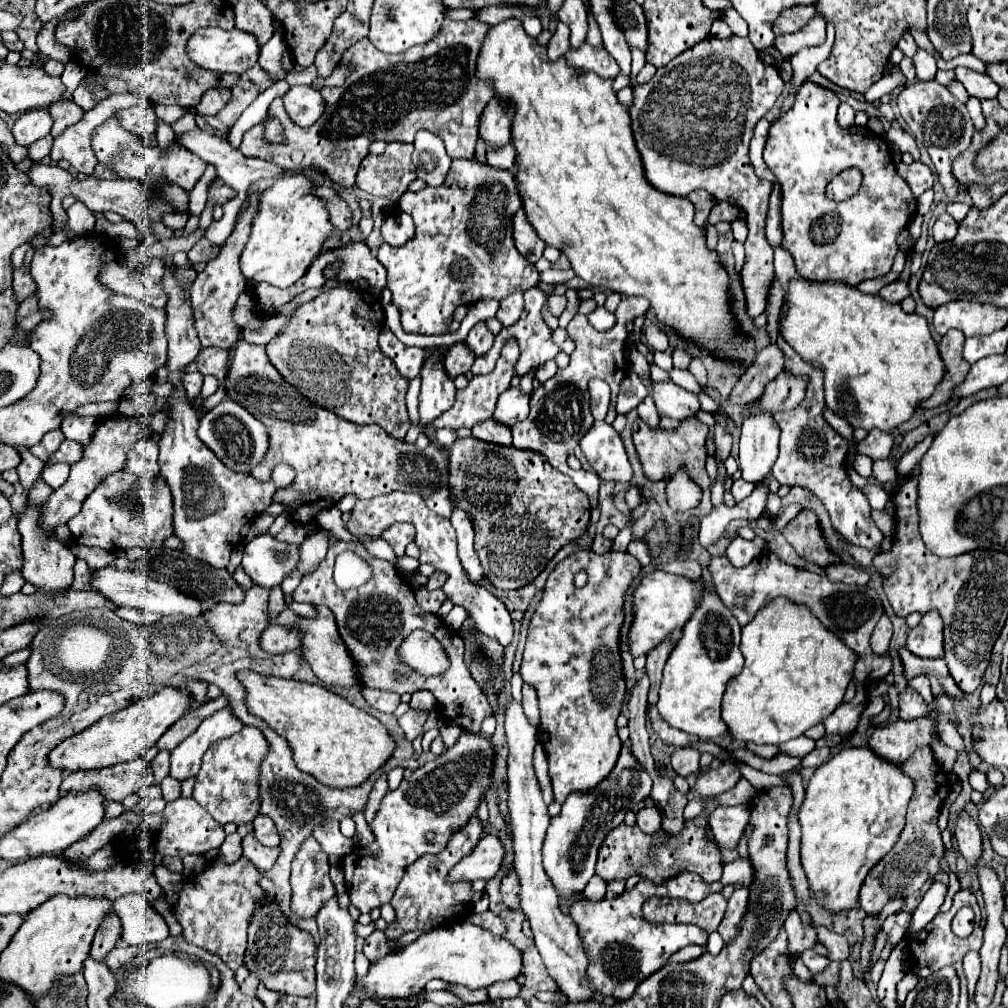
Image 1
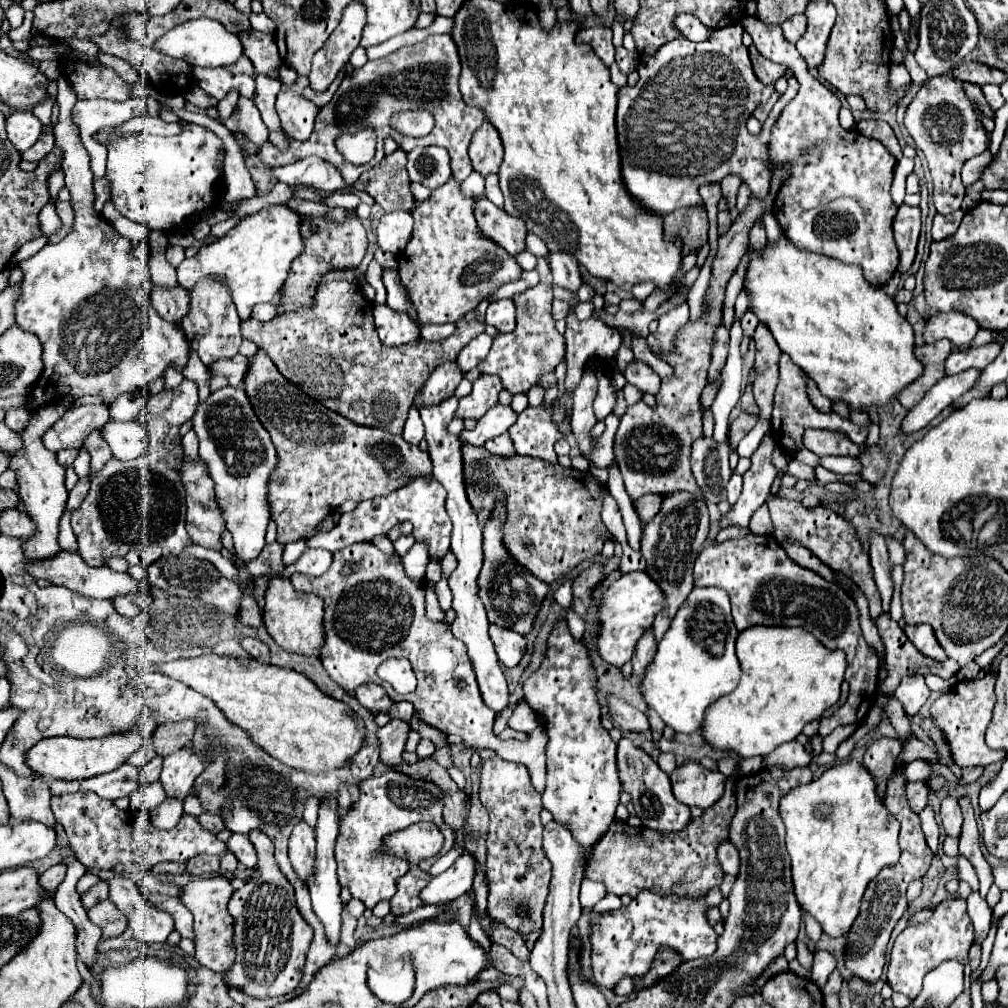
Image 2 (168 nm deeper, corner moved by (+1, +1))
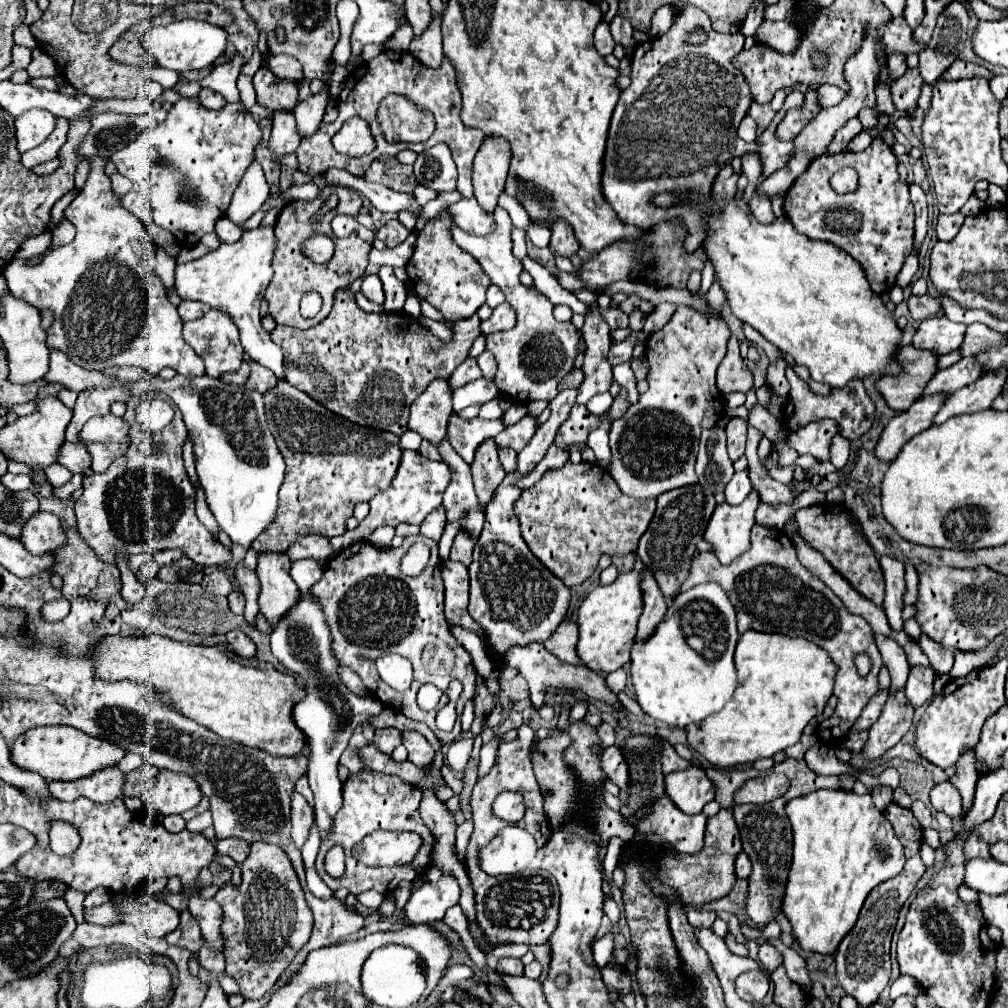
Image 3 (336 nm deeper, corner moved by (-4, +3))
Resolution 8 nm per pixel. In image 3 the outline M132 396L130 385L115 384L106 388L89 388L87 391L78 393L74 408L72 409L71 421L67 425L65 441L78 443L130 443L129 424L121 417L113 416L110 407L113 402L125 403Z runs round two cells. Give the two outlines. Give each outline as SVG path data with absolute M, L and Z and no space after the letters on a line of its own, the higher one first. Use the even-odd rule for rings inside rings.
M115 384L106 388L89 388L87 391L78 393L74 408L72 409L71 421L67 425L65 441L78 443L79 432L87 420L94 416L110 414L113 402L125 403L132 396L130 385Z
M110 413L87 420L78 436L81 443L130 443L129 430L123 418Z

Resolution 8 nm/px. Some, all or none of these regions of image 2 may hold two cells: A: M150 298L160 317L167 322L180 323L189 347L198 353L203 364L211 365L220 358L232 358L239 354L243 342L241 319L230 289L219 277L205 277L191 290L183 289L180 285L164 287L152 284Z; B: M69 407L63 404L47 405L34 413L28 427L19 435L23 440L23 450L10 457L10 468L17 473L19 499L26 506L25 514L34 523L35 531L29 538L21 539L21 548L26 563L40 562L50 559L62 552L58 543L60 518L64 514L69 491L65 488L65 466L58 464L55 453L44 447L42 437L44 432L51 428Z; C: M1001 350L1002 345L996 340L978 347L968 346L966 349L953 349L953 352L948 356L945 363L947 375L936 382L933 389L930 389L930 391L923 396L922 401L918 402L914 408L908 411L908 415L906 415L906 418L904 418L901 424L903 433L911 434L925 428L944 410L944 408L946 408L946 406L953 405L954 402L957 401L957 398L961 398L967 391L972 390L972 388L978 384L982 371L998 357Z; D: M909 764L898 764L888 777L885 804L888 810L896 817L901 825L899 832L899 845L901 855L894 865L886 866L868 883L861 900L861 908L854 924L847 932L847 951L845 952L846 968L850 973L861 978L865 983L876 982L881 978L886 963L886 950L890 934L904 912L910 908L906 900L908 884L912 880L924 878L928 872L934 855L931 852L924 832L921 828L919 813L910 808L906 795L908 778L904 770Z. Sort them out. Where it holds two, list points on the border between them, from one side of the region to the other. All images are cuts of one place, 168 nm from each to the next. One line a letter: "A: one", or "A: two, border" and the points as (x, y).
A: two, border (189, 290), (188, 309), (179, 322)
B: one
C: two, border (982, 370), (967, 368), (947, 375)
D: one

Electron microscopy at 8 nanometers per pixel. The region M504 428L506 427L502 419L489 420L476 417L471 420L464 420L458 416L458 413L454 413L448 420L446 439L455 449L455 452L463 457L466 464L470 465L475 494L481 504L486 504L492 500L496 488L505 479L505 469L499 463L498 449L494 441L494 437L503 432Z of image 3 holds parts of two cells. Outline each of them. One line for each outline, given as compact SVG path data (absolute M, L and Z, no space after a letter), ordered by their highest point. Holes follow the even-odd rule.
M454 413L448 420L446 439L455 452L463 457L466 464L470 465L479 444L488 439L494 439L503 432L504 428L506 427L502 419L489 420L476 417L464 420L458 416L458 413Z
M488 439L475 449L474 460L470 464L475 494L481 504L492 500L496 488L505 479L505 469L499 463L498 449L494 439Z

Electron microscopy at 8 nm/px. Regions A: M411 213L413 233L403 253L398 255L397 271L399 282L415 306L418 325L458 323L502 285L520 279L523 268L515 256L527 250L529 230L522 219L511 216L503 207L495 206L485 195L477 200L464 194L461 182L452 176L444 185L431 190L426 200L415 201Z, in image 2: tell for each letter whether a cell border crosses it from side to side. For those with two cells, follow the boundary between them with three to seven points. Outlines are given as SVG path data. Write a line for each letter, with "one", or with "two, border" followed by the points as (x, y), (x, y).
A: two, border (476, 199), (473, 203), (473, 213), (478, 230), (483, 235), (495, 240), (514, 257)

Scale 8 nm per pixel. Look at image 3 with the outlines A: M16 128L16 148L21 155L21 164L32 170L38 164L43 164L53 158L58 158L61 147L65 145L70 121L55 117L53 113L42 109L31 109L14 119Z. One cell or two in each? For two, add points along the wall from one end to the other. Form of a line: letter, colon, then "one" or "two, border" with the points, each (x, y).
A: two, border (58, 117), (55, 127), (48, 136), (40, 144), (22, 155)

